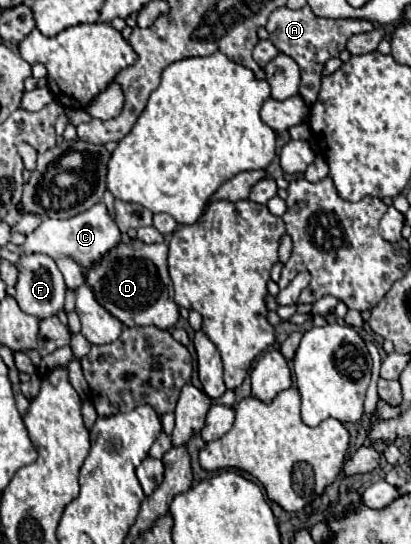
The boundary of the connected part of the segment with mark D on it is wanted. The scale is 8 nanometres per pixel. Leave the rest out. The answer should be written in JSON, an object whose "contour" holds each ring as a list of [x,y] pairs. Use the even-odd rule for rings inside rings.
{"contour":[[[133,240],[131,244],[119,244],[111,250],[99,264],[87,270],[87,284],[93,288],[101,306],[105,306],[115,318],[119,318],[125,326],[157,326],[161,330],[169,330],[179,320],[179,306],[173,302],[173,282],[167,272],[167,244],[145,244]]]}

